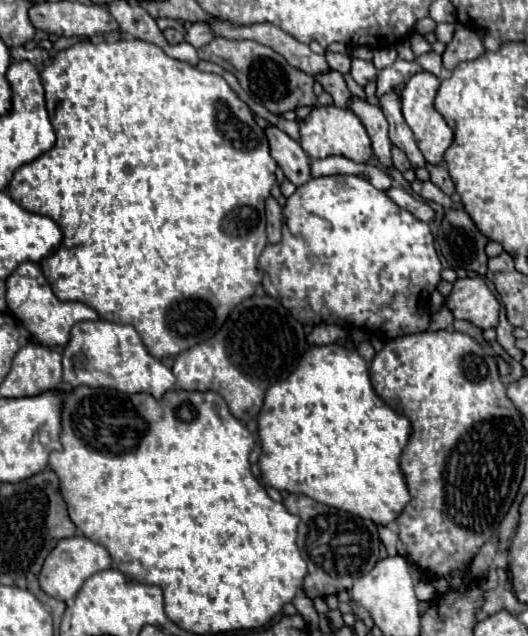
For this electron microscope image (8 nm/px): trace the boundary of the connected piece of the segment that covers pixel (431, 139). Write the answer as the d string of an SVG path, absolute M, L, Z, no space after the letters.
M417 72L415 76L409 78L409 82L405 84L405 88L401 92L403 116L405 116L407 124L409 124L409 128L413 130L413 136L417 140L417 146L419 146L421 154L431 164L441 164L445 150L453 142L453 130L447 126L447 122L443 120L443 116L433 108L433 100L435 100L439 84L441 82L439 82L439 78L435 74L431 74L431 72Z

